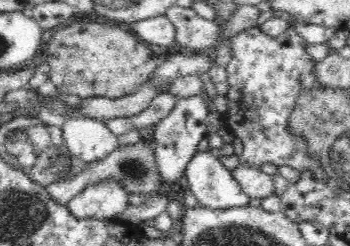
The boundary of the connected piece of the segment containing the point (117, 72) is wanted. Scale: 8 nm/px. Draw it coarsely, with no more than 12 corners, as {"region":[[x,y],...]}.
{"region":[[61,27],[48,42],[59,95],[118,99],[157,57],[135,33]]}

